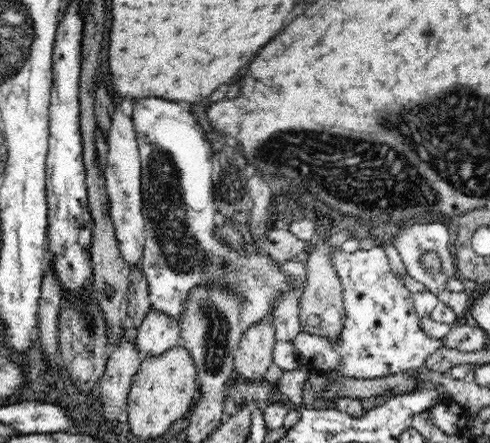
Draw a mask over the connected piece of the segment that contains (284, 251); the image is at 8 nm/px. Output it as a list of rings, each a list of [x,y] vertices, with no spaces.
[[[274,227],[268,231],[265,241],[262,242],[260,249],[268,254],[276,263],[287,263],[300,252],[310,249],[309,242],[298,239],[290,233],[286,227]]]

